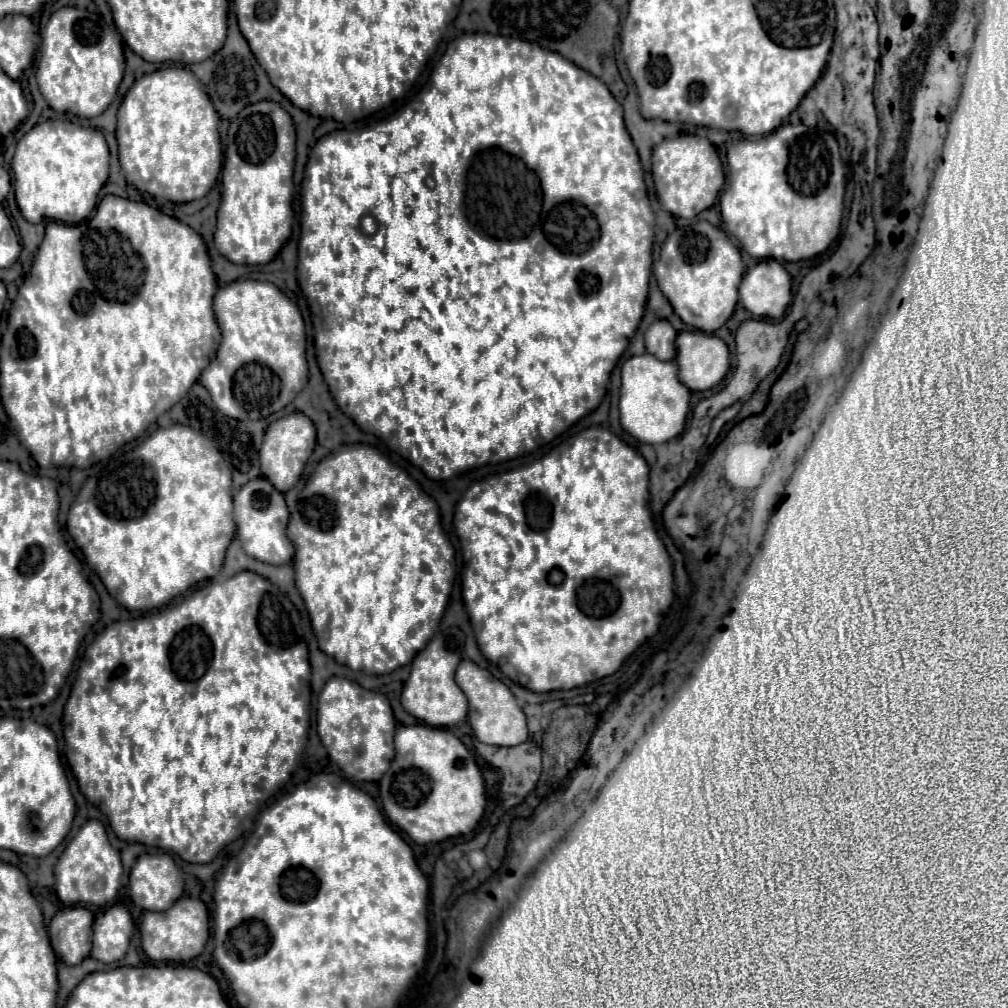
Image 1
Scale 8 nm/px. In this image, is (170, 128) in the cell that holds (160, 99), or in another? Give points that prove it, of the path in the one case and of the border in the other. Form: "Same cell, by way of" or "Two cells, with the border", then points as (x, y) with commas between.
Same cell, by way of (171, 112)

